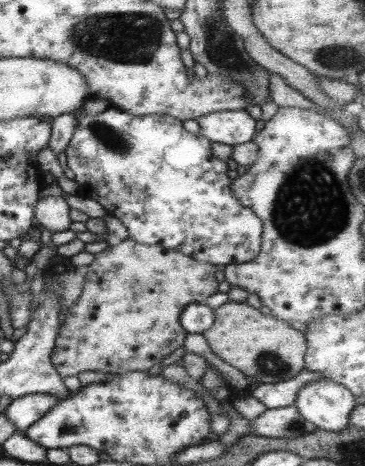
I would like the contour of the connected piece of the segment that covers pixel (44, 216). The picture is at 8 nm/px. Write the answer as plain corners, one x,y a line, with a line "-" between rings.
44,196
36,201
33,216
38,225
51,233
62,232
70,226
69,210
62,196

